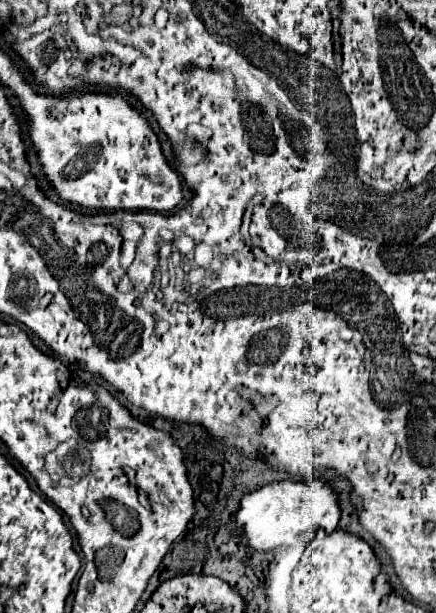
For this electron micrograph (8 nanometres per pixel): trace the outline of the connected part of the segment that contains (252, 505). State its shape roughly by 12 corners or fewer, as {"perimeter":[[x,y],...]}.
{"perimeter":[[270,482],[242,498],[242,542],[254,550],[308,544],[334,532],[338,494]]}

